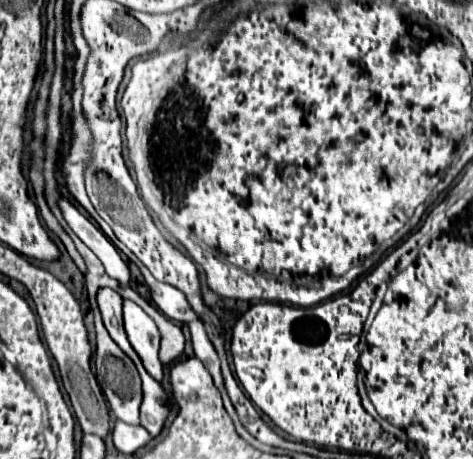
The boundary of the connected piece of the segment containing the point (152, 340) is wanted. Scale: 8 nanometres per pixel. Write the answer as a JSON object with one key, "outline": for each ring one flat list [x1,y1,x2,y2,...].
{"outline":[[124,300,124,330,146,372,154,380,162,380,162,362,158,360,158,328,140,306,132,304,132,300]]}

